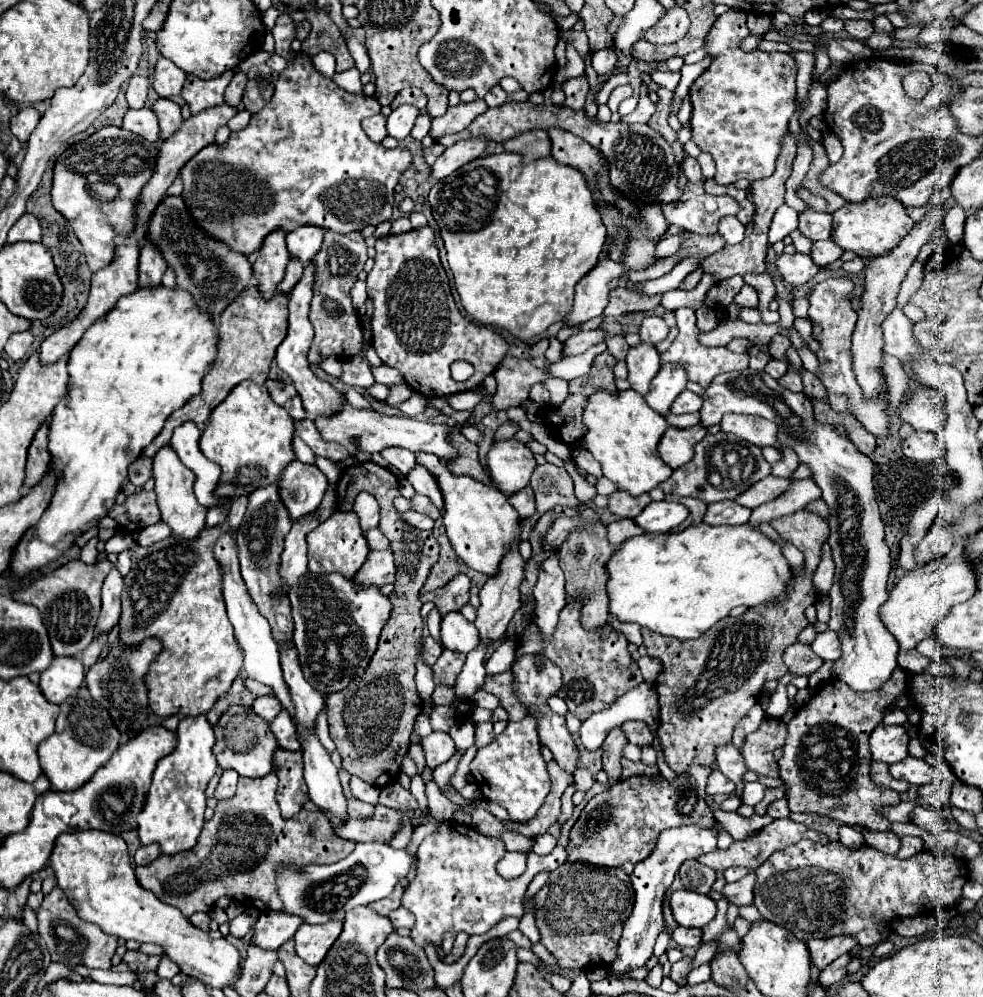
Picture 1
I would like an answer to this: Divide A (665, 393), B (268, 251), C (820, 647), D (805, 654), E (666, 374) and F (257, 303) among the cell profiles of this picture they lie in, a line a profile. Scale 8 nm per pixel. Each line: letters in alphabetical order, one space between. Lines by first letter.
A E
B
C
D
F

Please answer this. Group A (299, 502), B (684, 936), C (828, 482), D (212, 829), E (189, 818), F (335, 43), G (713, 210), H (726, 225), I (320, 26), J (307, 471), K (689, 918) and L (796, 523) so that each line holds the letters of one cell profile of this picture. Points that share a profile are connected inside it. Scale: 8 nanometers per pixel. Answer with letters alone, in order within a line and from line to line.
A J
B
C
D
E
F I
G
H
K
L

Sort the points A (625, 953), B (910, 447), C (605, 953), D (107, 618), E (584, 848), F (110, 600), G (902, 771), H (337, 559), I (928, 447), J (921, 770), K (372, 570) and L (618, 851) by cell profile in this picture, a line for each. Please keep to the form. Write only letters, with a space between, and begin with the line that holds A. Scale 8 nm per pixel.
A
B I
C
D F
E L
G J
H
K

